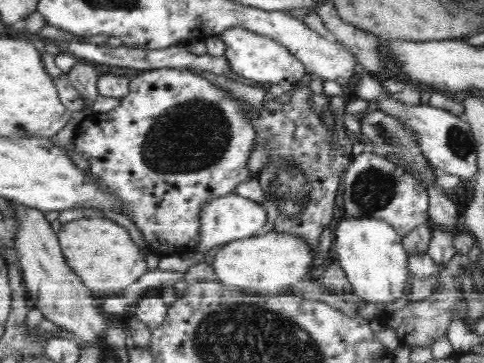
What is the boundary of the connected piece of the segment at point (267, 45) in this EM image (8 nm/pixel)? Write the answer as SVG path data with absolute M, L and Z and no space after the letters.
M234 28L222 33L220 36L225 43L225 54L235 73L254 81L270 81L282 84L285 87L297 82L306 75L306 66L287 47L276 43L266 36L252 33L251 31Z

